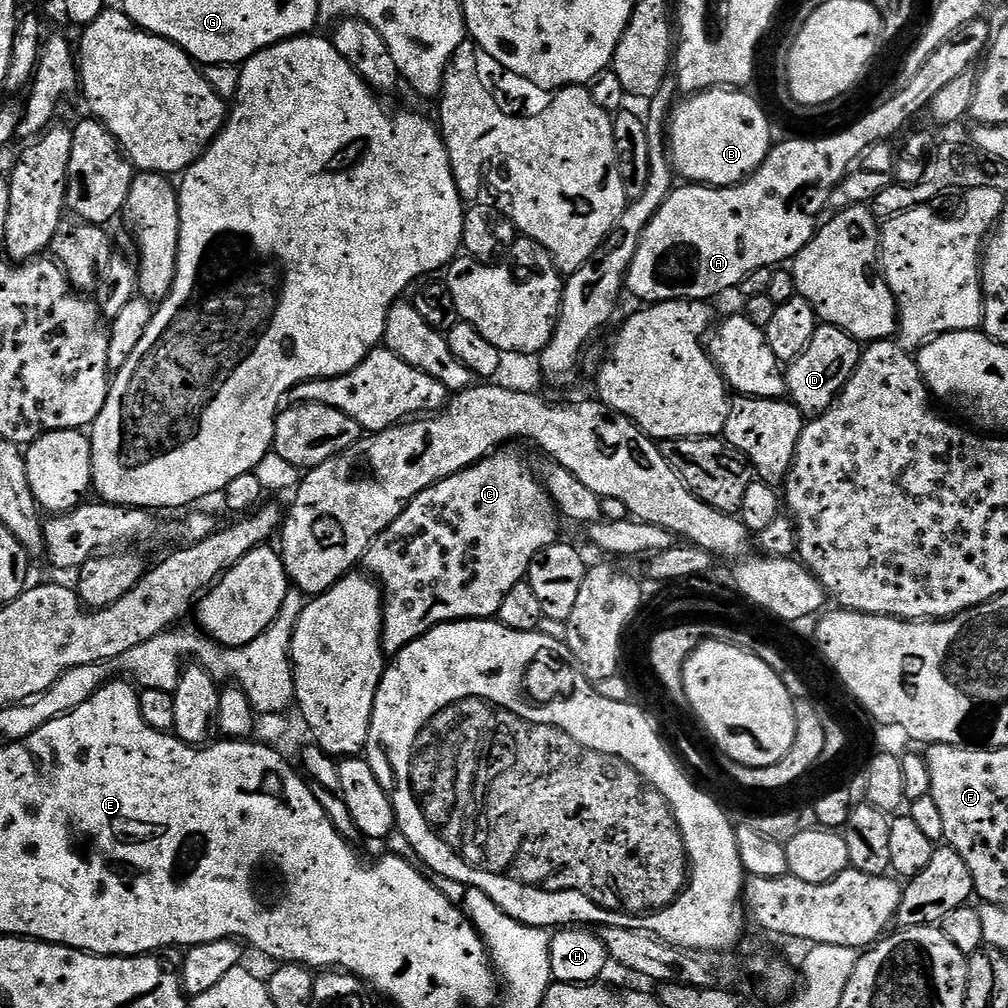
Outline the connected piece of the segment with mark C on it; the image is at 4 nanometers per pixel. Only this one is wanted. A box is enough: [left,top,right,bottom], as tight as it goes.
[362,446,558,653]

